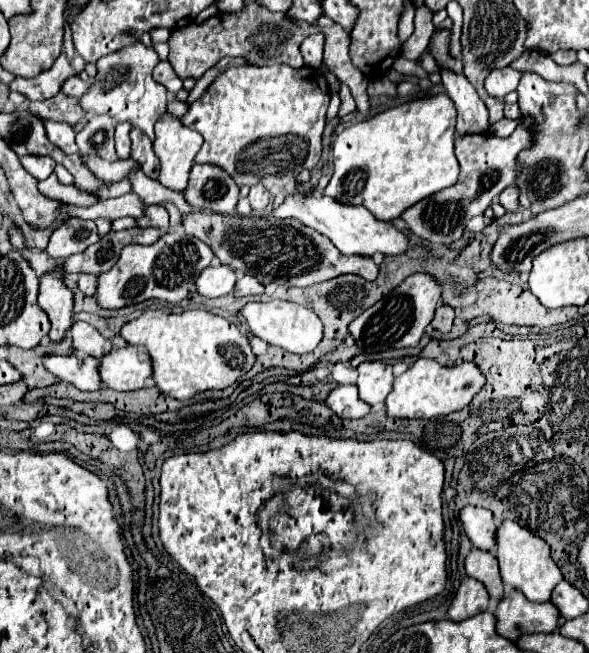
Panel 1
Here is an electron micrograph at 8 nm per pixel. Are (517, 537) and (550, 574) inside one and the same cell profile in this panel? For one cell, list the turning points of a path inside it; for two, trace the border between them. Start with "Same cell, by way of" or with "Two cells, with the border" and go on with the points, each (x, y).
Same cell, by way of (530, 556)

